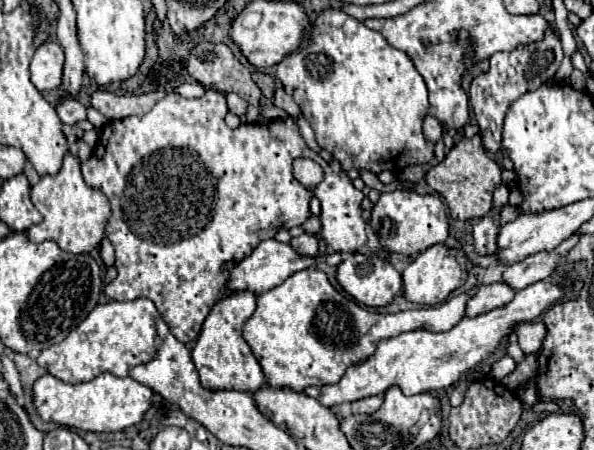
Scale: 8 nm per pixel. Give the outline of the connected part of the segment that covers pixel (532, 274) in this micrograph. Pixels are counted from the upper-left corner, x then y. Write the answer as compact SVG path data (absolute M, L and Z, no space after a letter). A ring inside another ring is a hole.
M570 236L568 240L564 240L558 248L554 248L552 252L538 252L534 256L528 256L526 260L518 262L518 264L510 264L506 266L504 274L502 274L502 280L514 288L514 290L522 290L538 280L544 280L552 274L552 270L556 268L558 260L562 256L566 256L574 244L578 242L578 236Z

